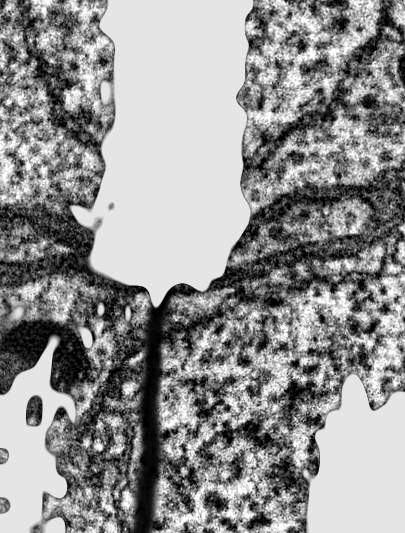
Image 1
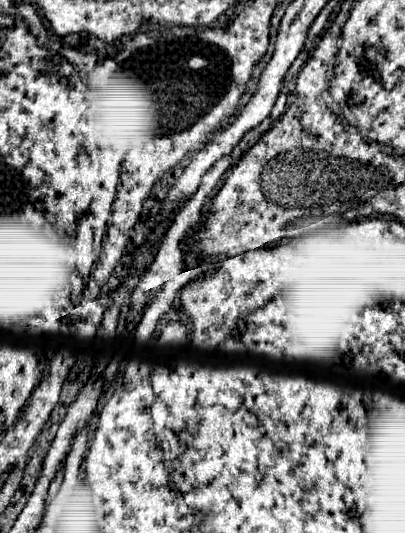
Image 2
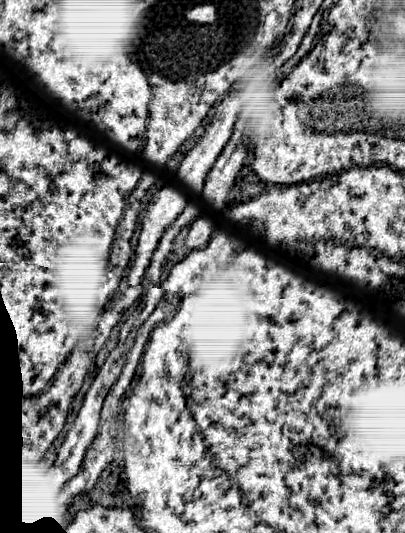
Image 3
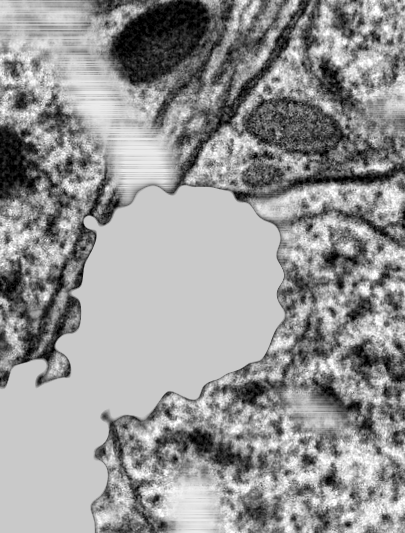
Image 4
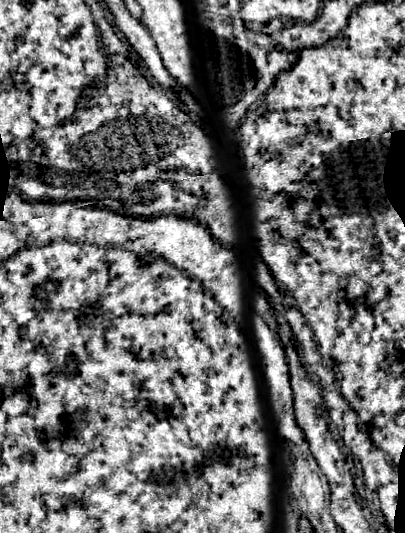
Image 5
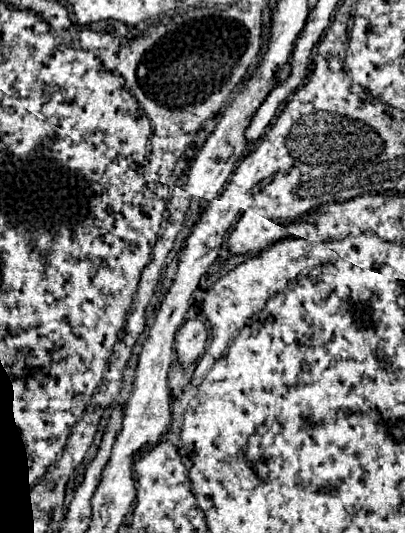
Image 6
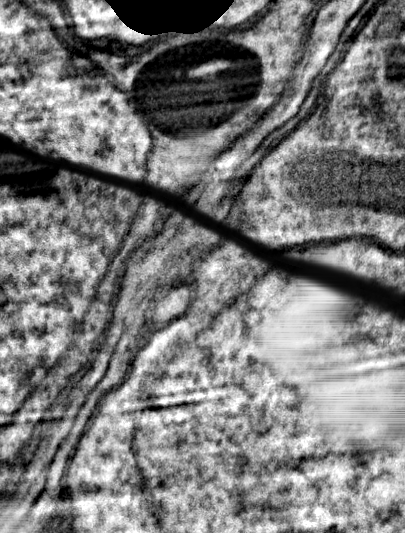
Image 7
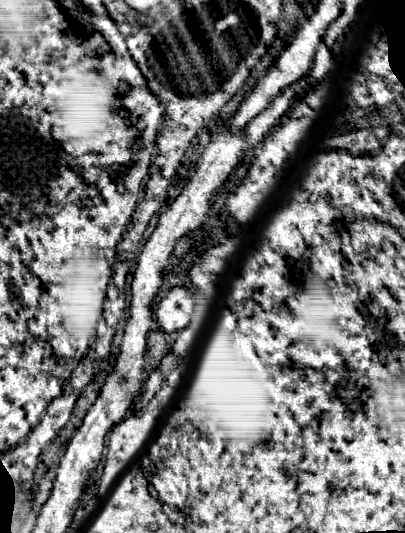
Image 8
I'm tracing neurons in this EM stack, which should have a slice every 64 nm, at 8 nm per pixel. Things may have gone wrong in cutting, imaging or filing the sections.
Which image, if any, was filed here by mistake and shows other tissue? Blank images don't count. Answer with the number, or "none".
1

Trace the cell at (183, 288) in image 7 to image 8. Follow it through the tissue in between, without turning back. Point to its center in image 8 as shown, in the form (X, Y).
(176, 309)

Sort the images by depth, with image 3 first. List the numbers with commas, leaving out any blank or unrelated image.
3, 7, 2, 8, 6, 5, 4

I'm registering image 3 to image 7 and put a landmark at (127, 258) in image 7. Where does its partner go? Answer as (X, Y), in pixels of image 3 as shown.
(142, 196)

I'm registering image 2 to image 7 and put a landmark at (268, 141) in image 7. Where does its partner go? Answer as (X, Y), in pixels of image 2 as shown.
(244, 142)

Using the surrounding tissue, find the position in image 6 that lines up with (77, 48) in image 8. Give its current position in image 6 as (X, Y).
(71, 69)

